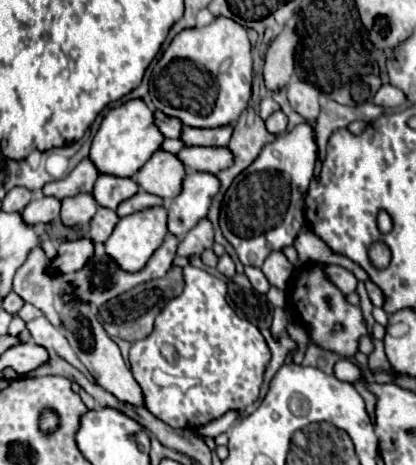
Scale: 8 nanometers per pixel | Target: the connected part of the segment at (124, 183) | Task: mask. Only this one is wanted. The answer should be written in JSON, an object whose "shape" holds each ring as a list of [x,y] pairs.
{"shape":[[[102,174],[92,190],[92,196],[100,206],[116,210],[120,202],[132,198],[138,192],[138,184],[132,178],[120,178],[120,176],[108,176]]]}

